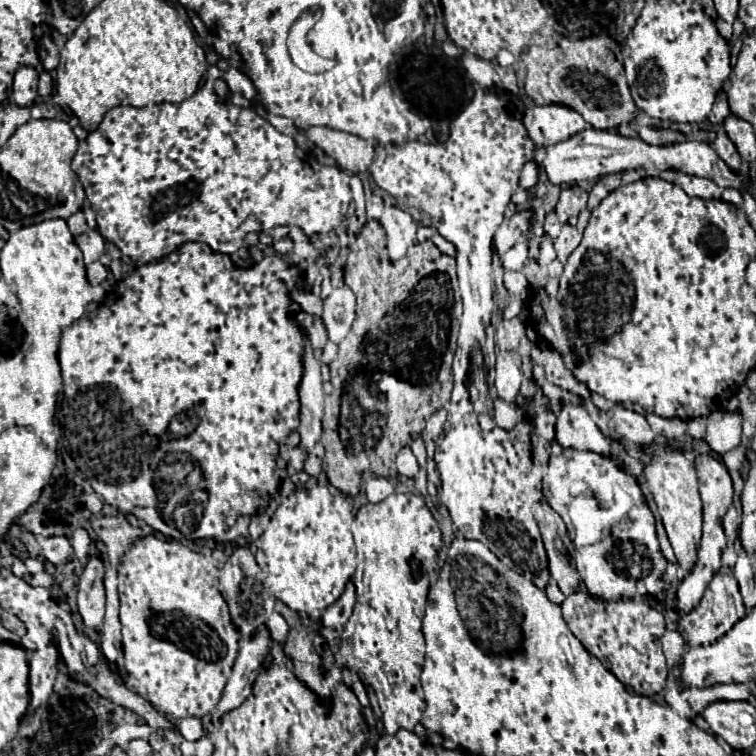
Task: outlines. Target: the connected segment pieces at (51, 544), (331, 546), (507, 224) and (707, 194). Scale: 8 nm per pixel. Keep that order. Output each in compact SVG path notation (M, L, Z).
M52 537L46 541L44 549L42 549L44 557L50 561L50 563L62 563L66 557L68 557L68 541L64 537Z
M322 483L300 485L286 497L280 497L276 509L270 513L270 523L266 531L254 543L256 563L266 575L266 585L272 597L300 615L316 615L324 607L334 603L354 571L354 541L350 523L352 523L350 503L342 495L332 493L328 485Z
M512 213L504 217L502 225L496 229L492 239L496 253L500 255L502 251L514 247L514 243L522 237L520 233L526 233L526 231L528 231L528 213Z
M674 171L674 183L678 183L686 191L686 195L690 195L690 197L718 199L722 195L722 189L716 183L712 183L710 179L704 179L704 177Z

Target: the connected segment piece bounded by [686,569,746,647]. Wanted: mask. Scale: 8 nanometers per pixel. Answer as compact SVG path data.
M718 569L714 573L714 577L708 583L708 589L704 593L704 597L700 599L700 603L692 609L690 613L690 621L692 627L688 627L686 631L686 641L690 647L698 647L698 645L706 645L716 641L718 637L722 637L742 615L746 613L746 607L742 603L742 595L738 591L738 583L734 579L734 575L726 569Z

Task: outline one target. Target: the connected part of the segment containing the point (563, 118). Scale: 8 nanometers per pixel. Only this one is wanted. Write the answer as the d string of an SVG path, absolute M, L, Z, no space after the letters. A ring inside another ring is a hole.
M530 105L524 111L522 125L532 141L538 145L554 145L570 135L586 129L586 121L574 109L566 109L560 105Z

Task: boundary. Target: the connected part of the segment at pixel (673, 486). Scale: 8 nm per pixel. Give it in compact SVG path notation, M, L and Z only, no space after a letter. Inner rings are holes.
M660 451L654 453L654 463L644 469L644 479L654 495L660 523L666 531L666 537L674 549L676 563L682 569L690 569L696 561L696 551L702 535L702 499L698 493L698 479L694 467L678 451Z

